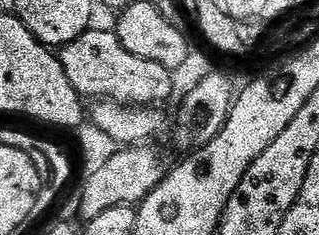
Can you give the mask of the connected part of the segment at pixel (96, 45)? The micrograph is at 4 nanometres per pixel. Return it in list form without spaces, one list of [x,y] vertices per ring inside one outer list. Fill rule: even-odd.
[[[117,31],[85,32],[76,42],[68,42],[57,53],[57,58],[64,66],[68,82],[78,91],[79,97],[98,96],[102,100],[113,100],[131,106],[150,106],[154,100],[162,100],[170,92],[171,69],[160,62],[140,58],[124,50]]]

